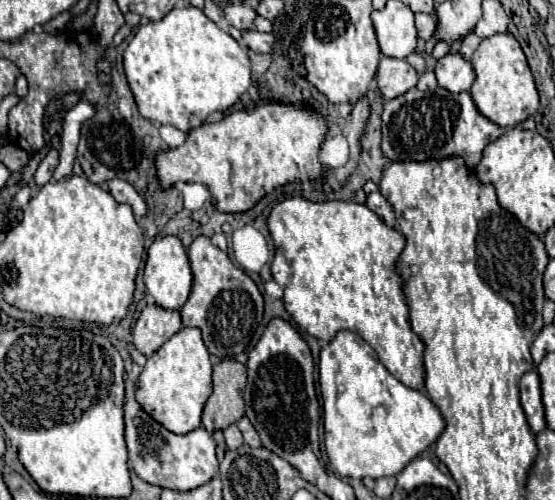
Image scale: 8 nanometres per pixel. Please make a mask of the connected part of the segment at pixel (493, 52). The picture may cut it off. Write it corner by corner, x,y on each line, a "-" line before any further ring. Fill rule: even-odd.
497,33
489,39
483,39
471,57
471,67
477,79
469,93
483,117
487,117
503,129
511,129
537,111
539,95
535,89
535,81
521,51
521,45
513,35

